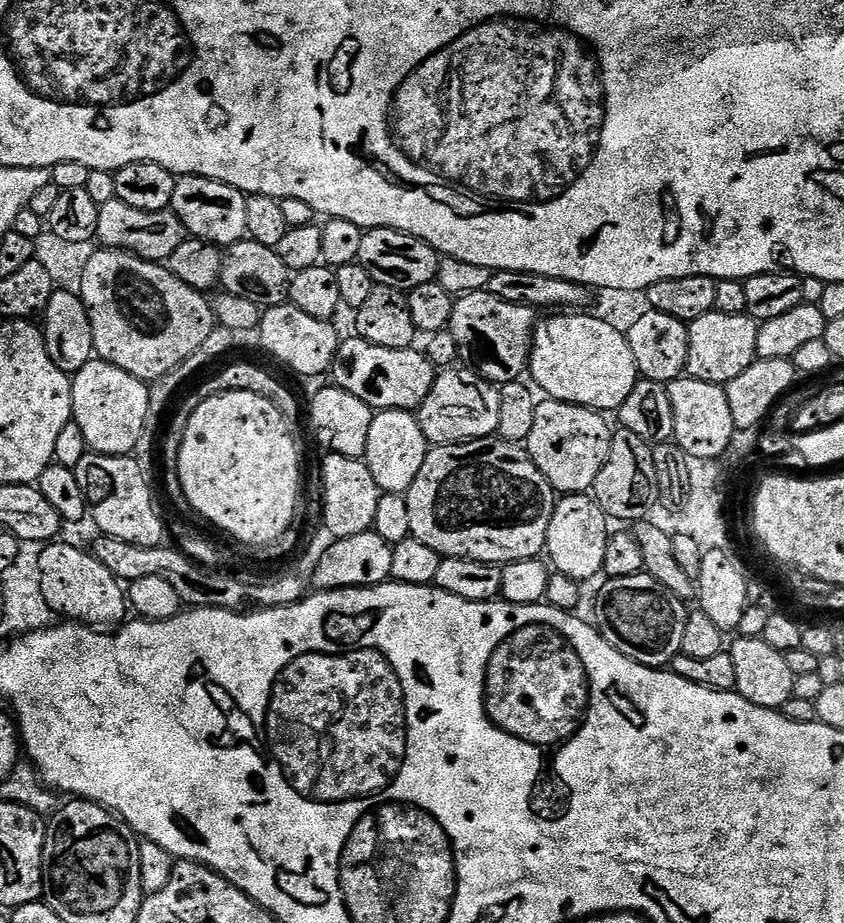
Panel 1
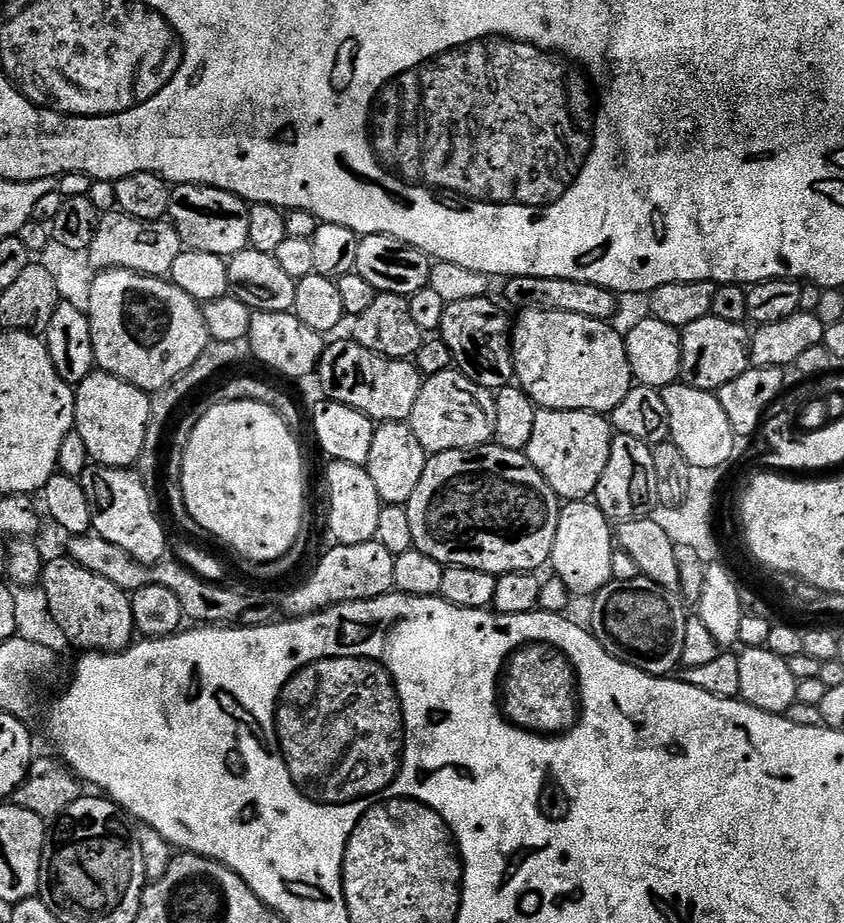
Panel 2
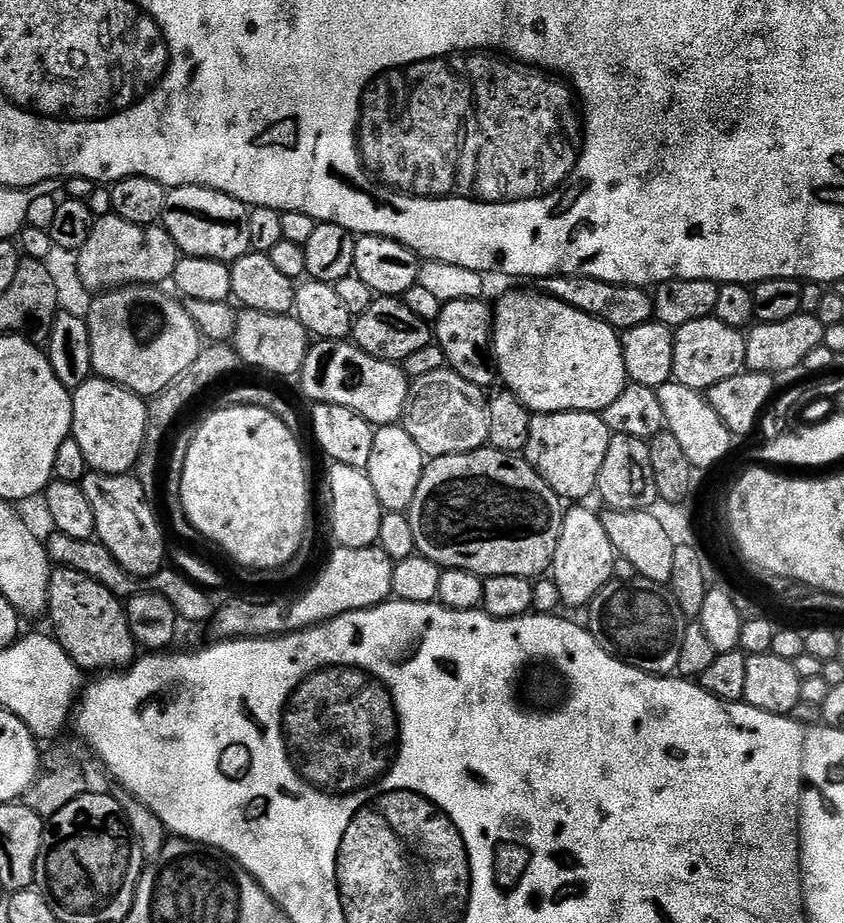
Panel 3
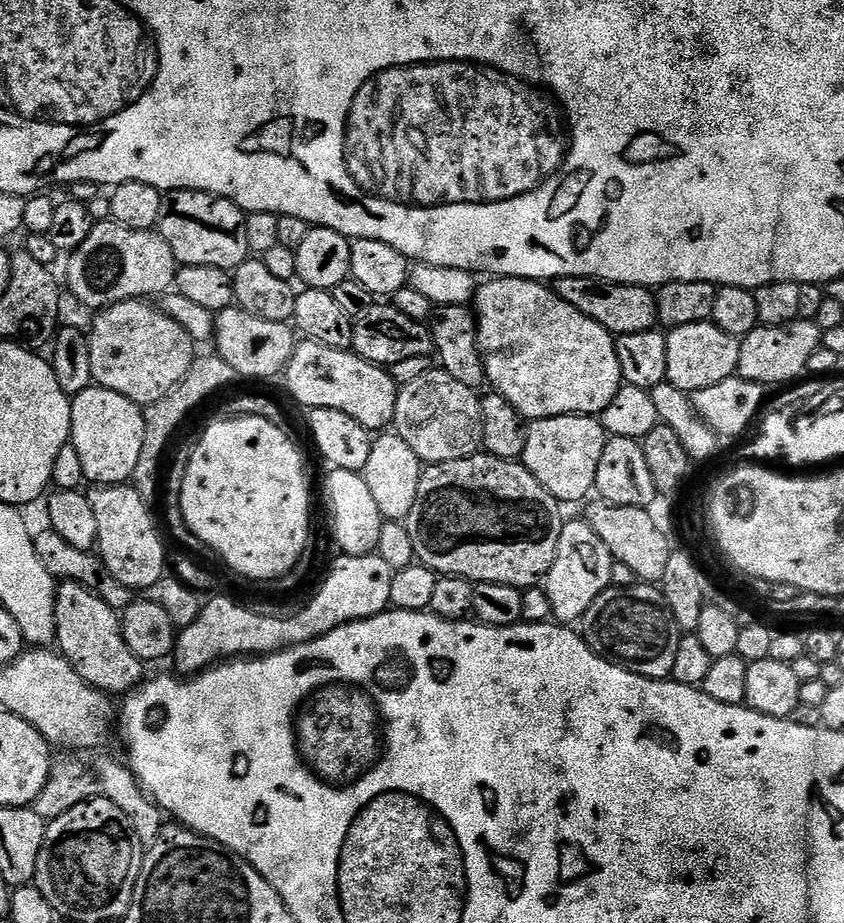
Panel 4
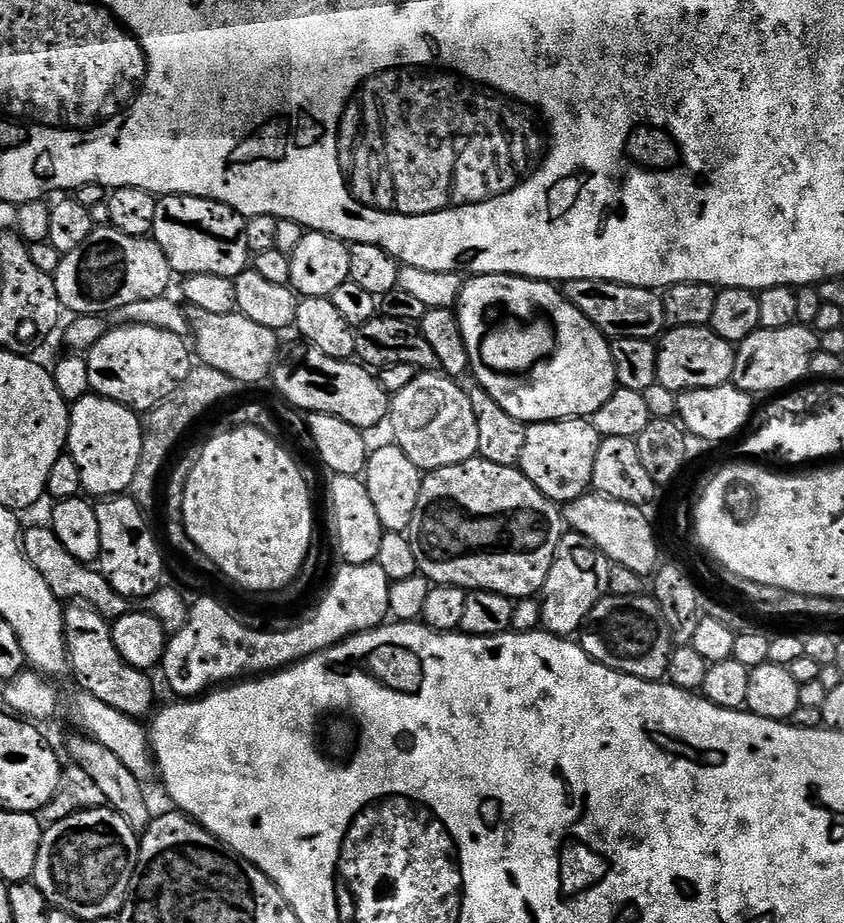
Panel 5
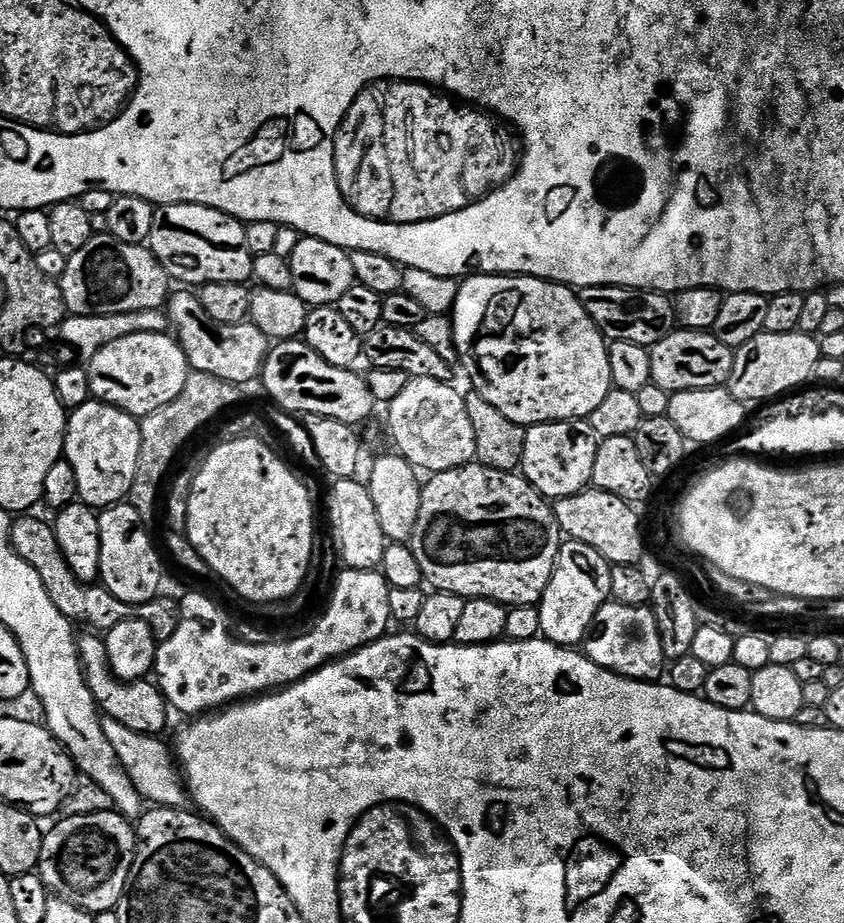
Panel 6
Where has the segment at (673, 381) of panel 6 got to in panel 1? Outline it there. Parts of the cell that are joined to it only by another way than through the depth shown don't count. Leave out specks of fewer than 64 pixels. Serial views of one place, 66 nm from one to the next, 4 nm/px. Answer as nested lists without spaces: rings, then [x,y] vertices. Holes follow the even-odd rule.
[[[714,311],[702,314],[702,318],[694,318],[688,324],[690,354],[686,356],[687,375],[702,382],[725,386],[734,382],[738,374],[750,370],[750,366],[758,359],[756,351],[759,329],[759,323],[747,314],[722,314]]]

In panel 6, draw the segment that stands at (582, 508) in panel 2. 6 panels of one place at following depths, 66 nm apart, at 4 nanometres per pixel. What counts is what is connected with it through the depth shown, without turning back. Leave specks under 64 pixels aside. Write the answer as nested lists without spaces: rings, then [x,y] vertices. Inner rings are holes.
[[[565,539],[560,546],[554,574],[538,605],[542,618],[540,636],[564,648],[583,645],[584,636],[590,630],[590,622],[594,622],[594,614],[598,614],[598,610],[611,597],[611,573],[612,565],[602,558],[602,554],[598,554],[598,550],[594,550],[594,546]]]

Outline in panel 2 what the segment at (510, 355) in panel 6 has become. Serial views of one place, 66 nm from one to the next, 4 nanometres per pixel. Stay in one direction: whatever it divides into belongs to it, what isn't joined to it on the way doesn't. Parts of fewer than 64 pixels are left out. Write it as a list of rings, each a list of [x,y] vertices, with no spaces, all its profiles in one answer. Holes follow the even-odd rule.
[[[530,308],[515,317],[510,332],[512,361],[516,367],[516,380],[524,393],[543,410],[578,410],[579,412],[598,412],[611,414],[630,394],[634,387],[630,362],[626,358],[623,335],[615,332],[611,323],[594,318],[582,318],[582,314],[566,314],[558,310]]]

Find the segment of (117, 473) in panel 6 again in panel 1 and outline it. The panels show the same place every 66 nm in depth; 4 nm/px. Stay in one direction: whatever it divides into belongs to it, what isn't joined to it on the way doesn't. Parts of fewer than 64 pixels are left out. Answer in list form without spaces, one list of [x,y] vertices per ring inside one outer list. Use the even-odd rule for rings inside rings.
[[[94,358],[71,377],[72,419],[82,429],[89,449],[107,456],[131,456],[144,433],[150,410],[149,385],[118,370],[110,362]]]

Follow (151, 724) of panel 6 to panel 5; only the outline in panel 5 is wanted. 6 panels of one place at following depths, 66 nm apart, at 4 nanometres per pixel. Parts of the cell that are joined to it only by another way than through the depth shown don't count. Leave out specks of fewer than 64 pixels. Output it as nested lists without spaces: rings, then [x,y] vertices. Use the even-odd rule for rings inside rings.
[[[72,602],[64,608],[64,641],[68,647],[68,662],[71,675],[76,675],[79,691],[94,694],[106,706],[122,710],[122,714],[143,721],[153,715],[156,704],[156,688],[147,671],[130,666],[118,654],[114,646],[112,624],[91,604]]]

